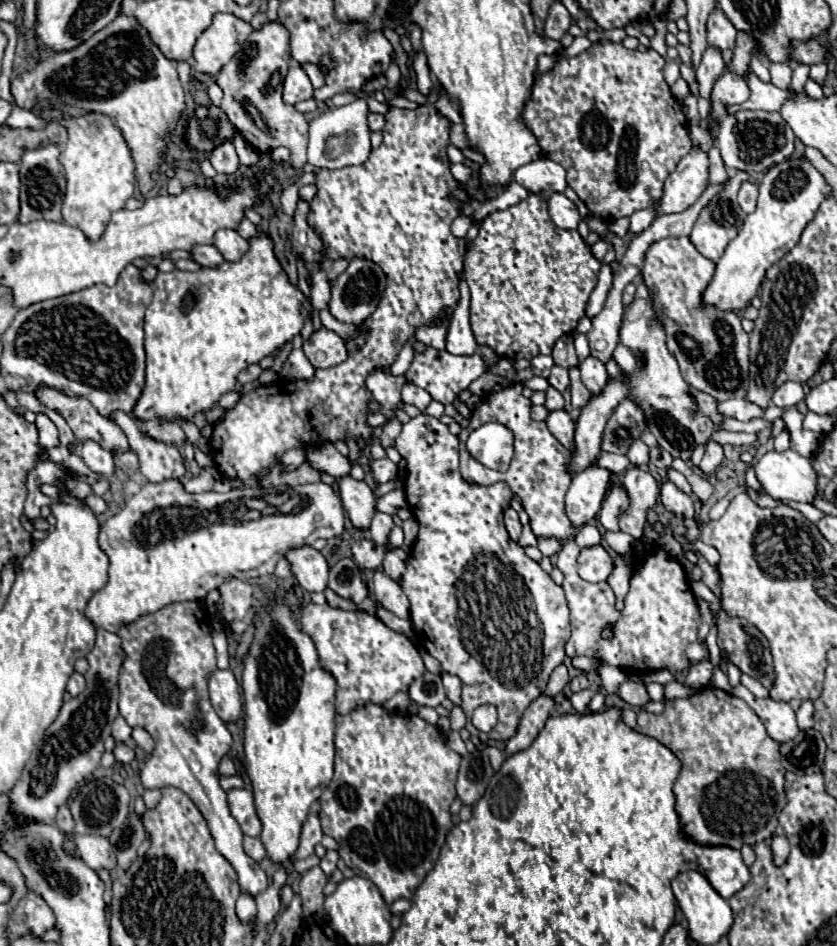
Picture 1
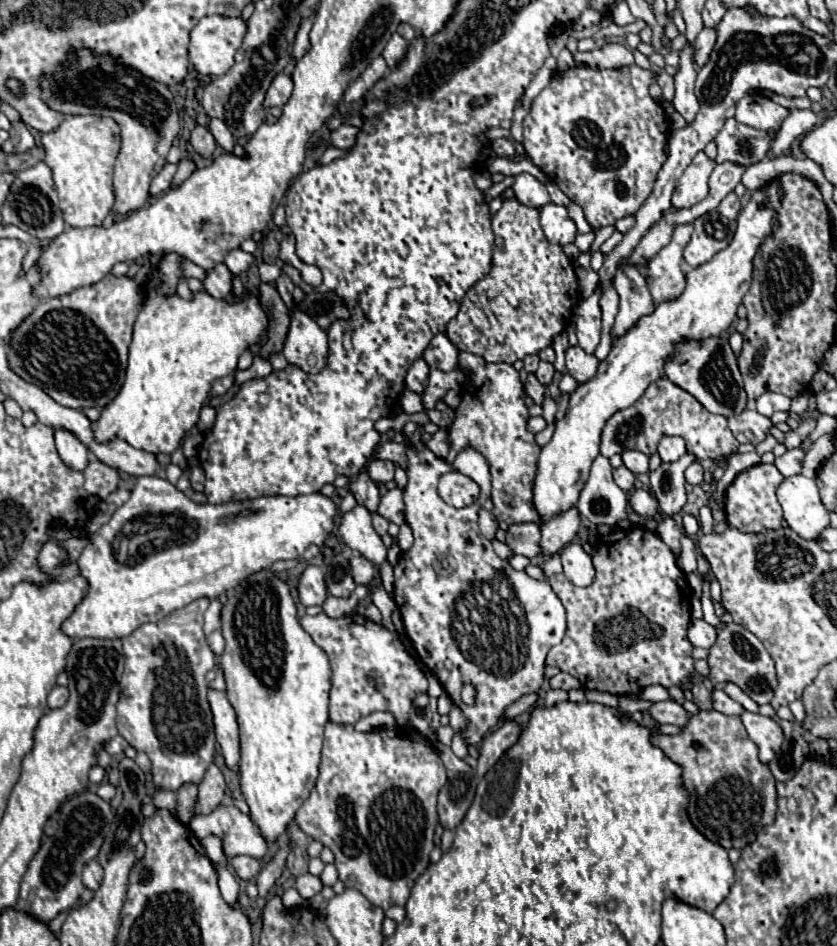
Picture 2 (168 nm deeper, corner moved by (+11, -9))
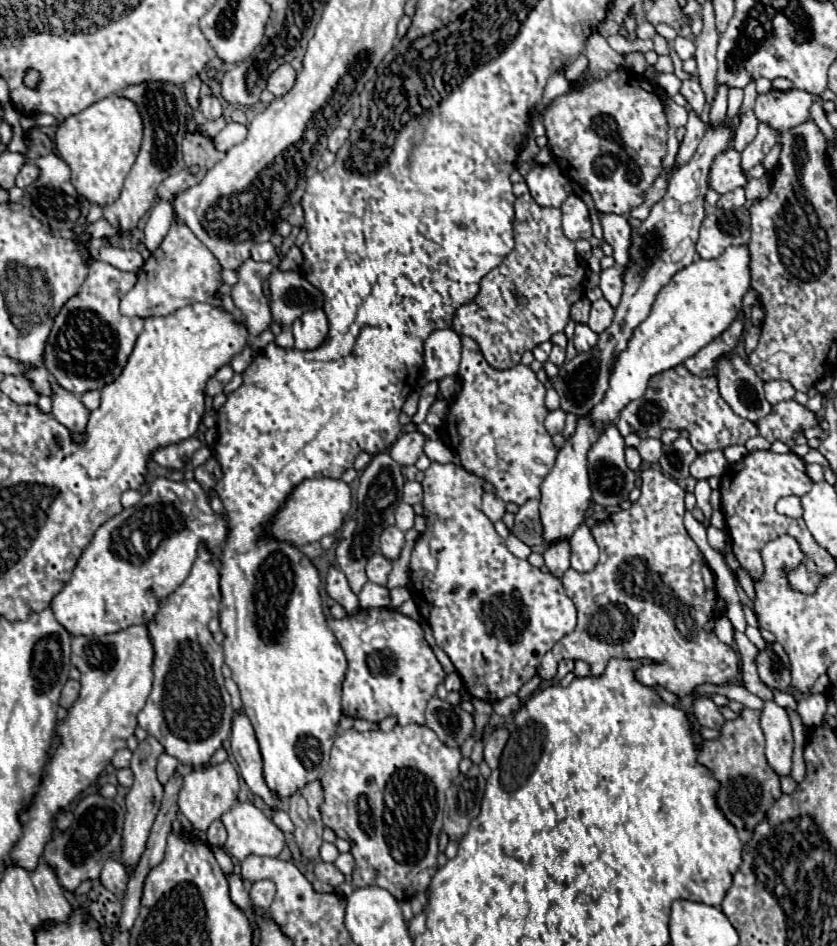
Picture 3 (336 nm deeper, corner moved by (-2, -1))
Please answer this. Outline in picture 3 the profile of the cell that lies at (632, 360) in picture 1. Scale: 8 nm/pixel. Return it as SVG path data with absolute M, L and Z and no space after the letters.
M597 213L603 227L603 239L613 247L613 257L619 267L629 263L629 245L631 245L631 227L623 215L615 213Z

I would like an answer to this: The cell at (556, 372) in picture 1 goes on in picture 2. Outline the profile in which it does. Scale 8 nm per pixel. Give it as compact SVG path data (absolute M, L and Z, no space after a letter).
M540 361L540 367L536 371L536 377L538 377L538 381L544 387L548 387L552 383L552 377L554 377L554 367L550 363L546 363L546 361Z

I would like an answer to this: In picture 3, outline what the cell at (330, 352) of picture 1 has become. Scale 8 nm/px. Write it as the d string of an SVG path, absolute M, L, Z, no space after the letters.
M313 309L303 313L299 319L293 323L295 331L295 347L305 351L305 349L315 349L319 347L329 333L329 323L323 313L323 309Z

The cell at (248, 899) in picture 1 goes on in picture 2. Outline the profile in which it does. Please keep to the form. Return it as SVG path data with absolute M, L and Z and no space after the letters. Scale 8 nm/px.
M216 865L216 871L218 871L218 885L220 885L220 891L222 891L222 897L228 905L236 905L238 903L238 895L240 895L240 887L238 887L238 881L236 877L228 871L228 869L222 869Z

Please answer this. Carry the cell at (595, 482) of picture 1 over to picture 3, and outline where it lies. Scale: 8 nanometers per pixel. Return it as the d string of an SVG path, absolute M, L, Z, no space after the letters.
M557 541L547 545L545 553L545 567L553 577L563 577L563 573L569 569L569 543L567 541Z

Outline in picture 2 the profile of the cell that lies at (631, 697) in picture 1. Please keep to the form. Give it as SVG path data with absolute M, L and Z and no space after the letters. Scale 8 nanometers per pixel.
M670 699L660 701L660 703L652 703L648 713L658 723L672 723L672 725L682 727L688 721L688 713L684 711L684 707L680 703L676 703L676 701L670 701Z

